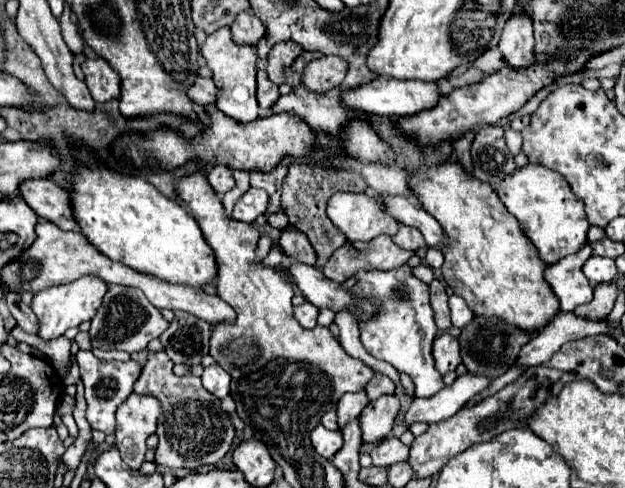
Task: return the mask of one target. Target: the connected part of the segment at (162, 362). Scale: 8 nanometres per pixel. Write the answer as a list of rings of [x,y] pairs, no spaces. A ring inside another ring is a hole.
[[[151,352],[147,364],[141,370],[139,380],[135,382],[137,394],[151,394],[163,404],[163,414],[157,422],[159,446],[155,462],[169,468],[189,468],[195,470],[205,464],[219,462],[233,444],[235,428],[221,410],[219,398],[207,392],[199,376],[175,376],[173,362],[165,352]]]

